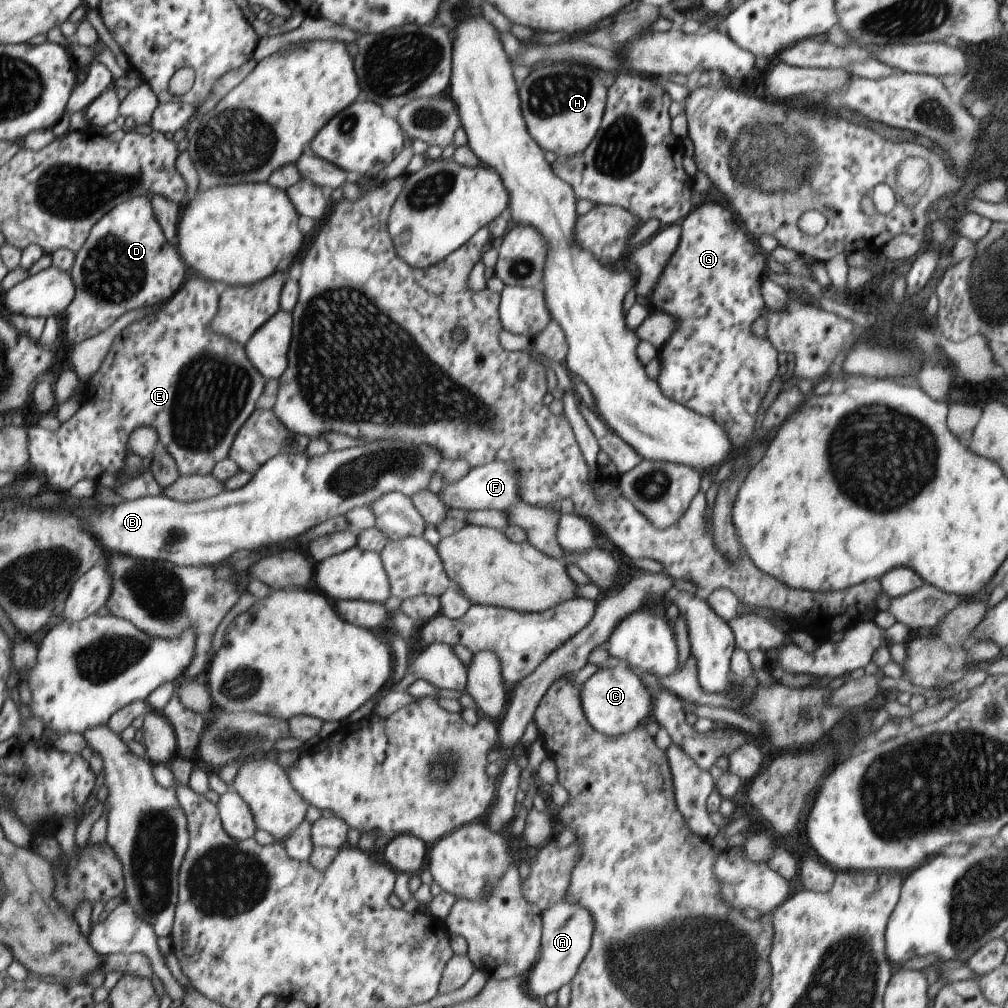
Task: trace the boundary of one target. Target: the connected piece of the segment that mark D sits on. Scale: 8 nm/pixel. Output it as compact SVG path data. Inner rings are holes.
M139 195L129 198L94 226L86 245L76 253L76 261L70 274L78 287L78 297L66 310L66 338L73 345L81 344L84 340L111 328L128 312L161 306L182 289L188 267L177 245L167 240L163 227L155 216L151 196Z

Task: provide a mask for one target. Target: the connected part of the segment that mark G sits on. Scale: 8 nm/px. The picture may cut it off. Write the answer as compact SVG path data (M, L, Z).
M714 194L708 195L683 219L679 244L659 274L653 292L649 294L649 308L669 312L669 316L677 320L675 330L657 351L657 382L663 386L663 394L667 394L667 398L675 398L675 402L683 402L683 406L703 414L705 418L714 419L726 429L727 438L736 449L747 444L747 440L753 436L755 412L759 410L771 378L777 374L777 352L765 338L757 338L751 332L751 322L763 310L759 274L765 265L765 256L761 256L745 238L745 232L733 222L731 212L719 204L713 204L714 200Z

